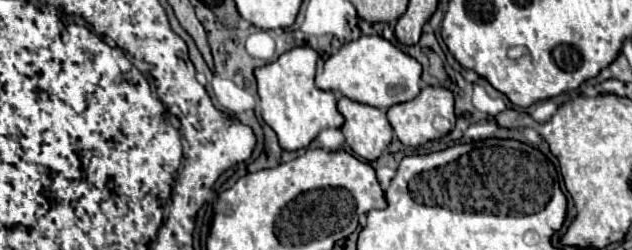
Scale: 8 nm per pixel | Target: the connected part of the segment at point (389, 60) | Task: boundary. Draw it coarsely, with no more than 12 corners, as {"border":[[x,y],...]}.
{"border":[[378,35],[326,59],[316,85],[388,109],[420,93],[422,65]]}

